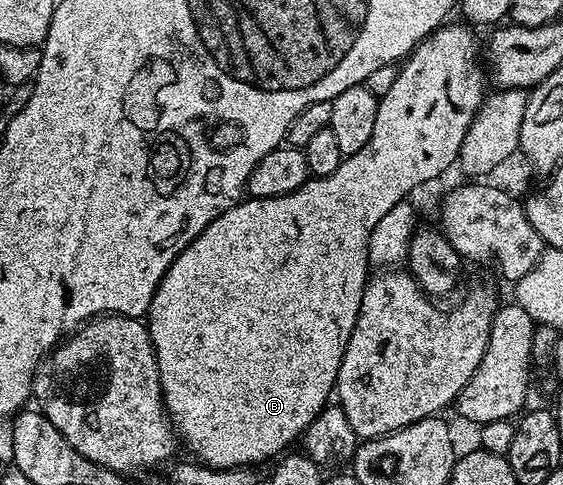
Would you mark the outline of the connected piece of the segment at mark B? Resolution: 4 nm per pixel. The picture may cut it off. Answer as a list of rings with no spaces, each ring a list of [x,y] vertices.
[[[446,23],[421,41],[398,67],[398,76],[391,85],[391,90],[378,99],[378,116],[375,118],[374,130],[367,144],[358,153],[344,157],[335,170],[335,174],[314,176],[305,181],[299,190],[291,194],[283,194],[279,198],[242,199],[240,204],[231,206],[215,222],[203,230],[171,262],[167,274],[159,282],[155,294],[151,298],[151,306],[147,313],[149,337],[153,339],[153,349],[157,355],[161,393],[165,399],[165,411],[169,413],[169,423],[179,437],[180,443],[189,447],[194,461],[207,468],[244,468],[258,466],[264,460],[272,461],[280,457],[290,446],[304,437],[305,432],[317,420],[317,416],[330,403],[337,386],[339,366],[343,362],[343,354],[347,350],[347,342],[355,330],[355,322],[359,318],[359,306],[365,293],[365,286],[371,276],[369,262],[369,232],[375,230],[379,218],[387,214],[396,204],[406,199],[408,192],[437,180],[449,167],[458,163],[463,146],[463,138],[467,138],[467,130],[481,109],[487,95],[487,76],[479,59],[479,44],[473,37],[474,29],[464,23]]]

